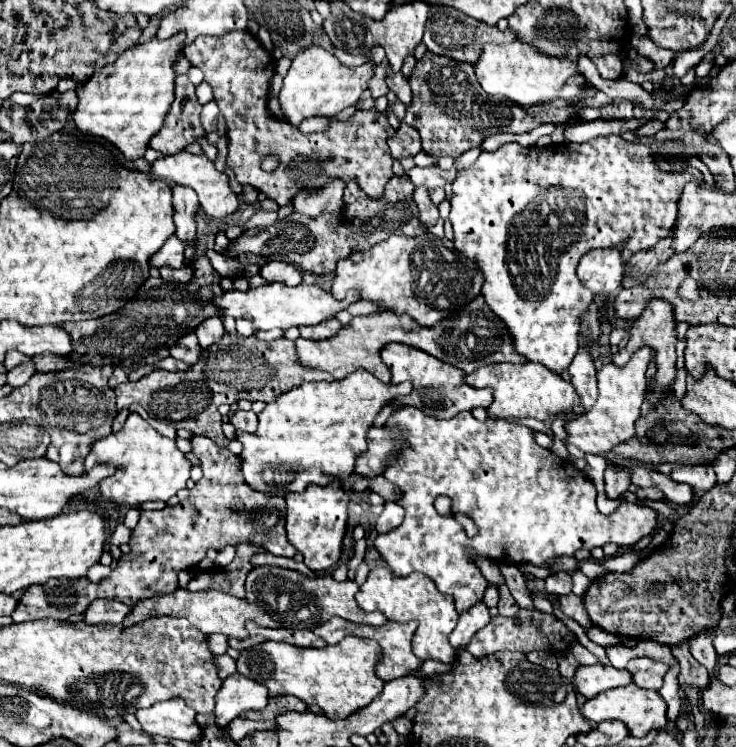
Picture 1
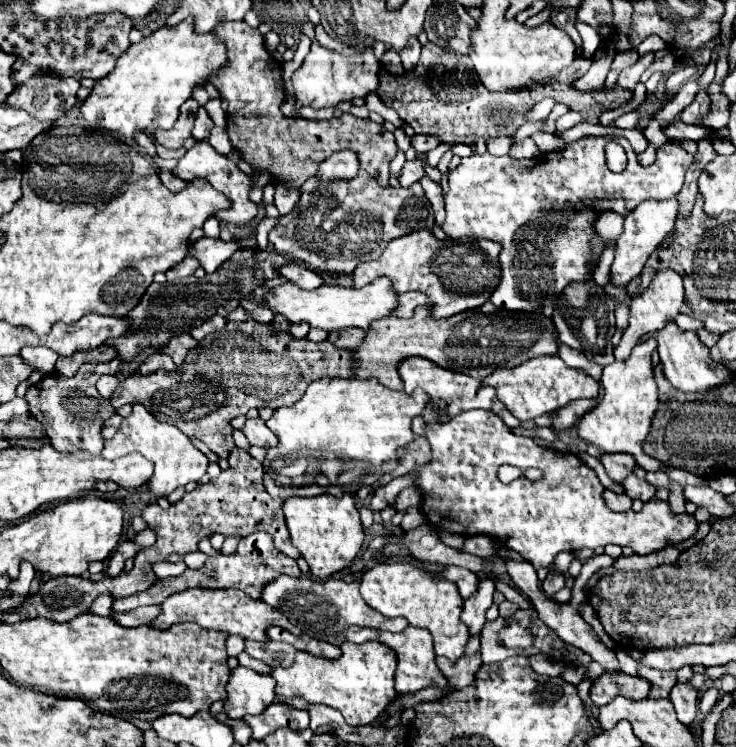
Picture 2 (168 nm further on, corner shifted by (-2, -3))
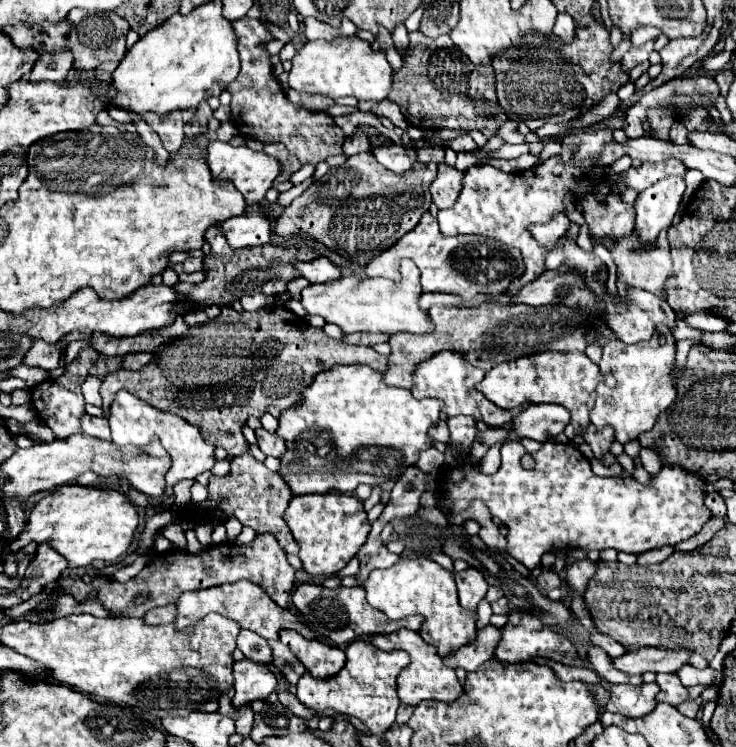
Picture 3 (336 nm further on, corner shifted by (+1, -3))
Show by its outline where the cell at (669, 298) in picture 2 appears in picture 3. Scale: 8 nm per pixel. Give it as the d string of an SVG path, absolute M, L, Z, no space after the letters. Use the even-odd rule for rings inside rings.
M661 232L661 236L657 238L657 246L647 252L647 254L635 254L635 248L641 242L637 240L637 236L629 234L621 240L617 240L615 248L613 248L613 260L617 264L617 290L619 296L625 300L625 292L627 288L641 288L647 292L653 292L655 296L661 296L663 300L667 300L667 290L665 290L665 280L671 272L671 252L669 252L669 244L667 244L667 232Z

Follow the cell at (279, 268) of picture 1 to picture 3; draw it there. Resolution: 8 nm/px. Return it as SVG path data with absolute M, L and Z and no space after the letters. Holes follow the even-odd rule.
M315 258L311 262L295 262L295 270L303 278L307 278L311 284L317 284L317 282L325 284L325 282L341 276L339 268L333 262L329 262L327 258Z

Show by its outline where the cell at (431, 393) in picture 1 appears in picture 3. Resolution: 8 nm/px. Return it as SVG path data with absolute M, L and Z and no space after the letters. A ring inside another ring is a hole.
M441 352L425 362L421 362L415 372L413 372L413 388L411 394L415 398L441 398L445 402L445 414L447 416L457 416L457 414L467 414L473 416L475 420L485 420L493 428L501 428L509 424L523 408L513 408L513 410L501 410L495 404L491 404L479 390L475 390L475 384L485 376L479 368L467 364L461 360L457 352Z

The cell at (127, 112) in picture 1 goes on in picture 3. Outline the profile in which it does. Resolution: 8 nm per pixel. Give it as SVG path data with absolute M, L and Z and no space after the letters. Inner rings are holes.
M209 2L193 12L181 16L173 14L159 28L147 32L135 42L125 58L119 62L117 70L111 76L111 88L115 92L113 106L121 110L129 110L133 114L155 112L157 116L167 116L173 110L197 108L201 100L211 96L219 96L229 82L233 82L239 74L239 54L237 54L237 38L233 34L231 22L221 16L221 2Z

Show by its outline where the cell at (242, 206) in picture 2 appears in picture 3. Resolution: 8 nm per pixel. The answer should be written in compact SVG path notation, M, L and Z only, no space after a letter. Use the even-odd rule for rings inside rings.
M209 142L207 144L207 166L215 182L231 182L243 194L247 206L257 206L265 192L271 188L271 182L279 176L279 162L265 152L253 152L247 146L231 146L229 142Z

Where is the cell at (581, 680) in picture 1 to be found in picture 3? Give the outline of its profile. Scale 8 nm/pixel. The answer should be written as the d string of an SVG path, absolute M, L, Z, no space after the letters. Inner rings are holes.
M609 684L609 700L605 708L609 712L623 714L627 718L639 718L649 714L655 708L655 696L659 686L653 684Z

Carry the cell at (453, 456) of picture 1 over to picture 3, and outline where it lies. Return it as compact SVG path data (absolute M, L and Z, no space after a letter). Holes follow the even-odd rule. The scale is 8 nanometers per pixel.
M451 416L447 418L447 426L449 426L450 431L450 440L448 443L448 449L455 444L458 445L458 451L456 453L452 453L450 450L445 452L446 457L446 467L443 470L444 473L451 473L451 476L446 477L443 476L443 480L445 482L439 482L437 484L437 494L439 494L439 498L437 498L437 502L439 502L439 508L445 512L445 514L461 514L461 512L465 512L467 508L469 508L469 504L475 500L475 498L479 498L479 500L483 500L483 504L489 508L489 512L491 512L491 516L497 516L507 528L509 528L508 534L506 536L507 539L507 551L509 554L515 558L515 560L519 560L519 562L523 562L529 570L533 570L533 568L537 568L539 566L539 562L541 562L541 556L545 554L545 552L553 552L553 550L567 550L567 548L583 548L583 550L603 550L603 548L615 548L615 550L623 550L623 552L631 552L631 554L643 554L643 552L647 552L647 550L651 550L651 548L663 548L663 546L675 546L677 542L681 542L681 540L687 540L687 538L691 538L691 536L695 536L699 530L701 530L701 526L711 518L711 514L709 514L709 510L703 506L703 492L701 492L701 488L705 486L705 482L703 482L703 478L699 478L699 476L693 476L693 474L689 474L689 472L685 472L681 466L669 466L669 464L663 464L663 468L661 468L661 472L653 478L653 484L649 484L649 486L643 486L643 484L639 484L639 482L635 482L627 472L625 472L625 476L623 478L599 478L599 476L595 476L593 474L593 470L591 470L591 464L589 464L589 460L577 450L577 448L573 448L573 446L569 446L569 444L557 444L557 442L545 442L543 444L543 448L539 450L539 452L535 452L535 468L533 470L525 470L523 466L521 466L521 456L525 454L525 448L523 448L523 444L519 442L519 440L513 440L513 442L505 442L505 446L503 446L503 450L501 450L501 468L497 470L497 474L493 474L493 476L487 476L487 474L481 474L481 470L479 469L478 464L470 464L469 453L470 446L475 440L477 435L476 428L476 420L471 416Z

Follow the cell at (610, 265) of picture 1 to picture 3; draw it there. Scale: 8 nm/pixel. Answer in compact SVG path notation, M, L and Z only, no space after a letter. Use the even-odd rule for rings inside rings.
M669 176L657 184L645 188L635 200L635 228L633 232L643 242L637 254L649 252L659 232L673 224L677 208L685 192L685 180L681 176Z

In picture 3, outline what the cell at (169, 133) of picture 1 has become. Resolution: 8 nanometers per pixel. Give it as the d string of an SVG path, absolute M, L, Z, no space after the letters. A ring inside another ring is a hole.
M181 110L181 112L171 112L169 116L155 116L155 114L145 114L143 116L145 122L159 134L161 142L163 142L163 148L171 154L175 154L183 140L185 140L185 124L193 118L193 110Z

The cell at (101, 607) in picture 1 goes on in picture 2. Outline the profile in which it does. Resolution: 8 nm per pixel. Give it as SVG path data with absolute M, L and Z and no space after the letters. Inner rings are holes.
M142 606L136 608L134 612L112 614L112 616L122 626L142 626L142 624L150 624L156 618L156 614L160 614L160 606Z

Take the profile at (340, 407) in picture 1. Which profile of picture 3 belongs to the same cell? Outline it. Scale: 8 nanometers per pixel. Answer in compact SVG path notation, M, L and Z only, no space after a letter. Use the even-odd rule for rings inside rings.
M333 366L315 376L293 408L281 412L277 434L287 442L293 442L303 438L309 428L319 428L331 436L337 450L347 454L353 454L359 448L377 446L395 448L407 458L415 458L431 446L427 428L437 422L441 406L443 404L437 398L415 400L409 390L387 386L381 380L381 372L373 372L369 366Z

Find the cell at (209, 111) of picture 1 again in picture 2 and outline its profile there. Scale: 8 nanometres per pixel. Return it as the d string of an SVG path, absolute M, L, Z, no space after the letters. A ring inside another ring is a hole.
M200 108L198 118L196 118L196 124L194 124L194 128L192 128L192 138L194 138L194 140L206 140L206 138L210 136L210 130L212 130L212 128L214 128L214 124L212 124L208 112L206 112L204 108Z

